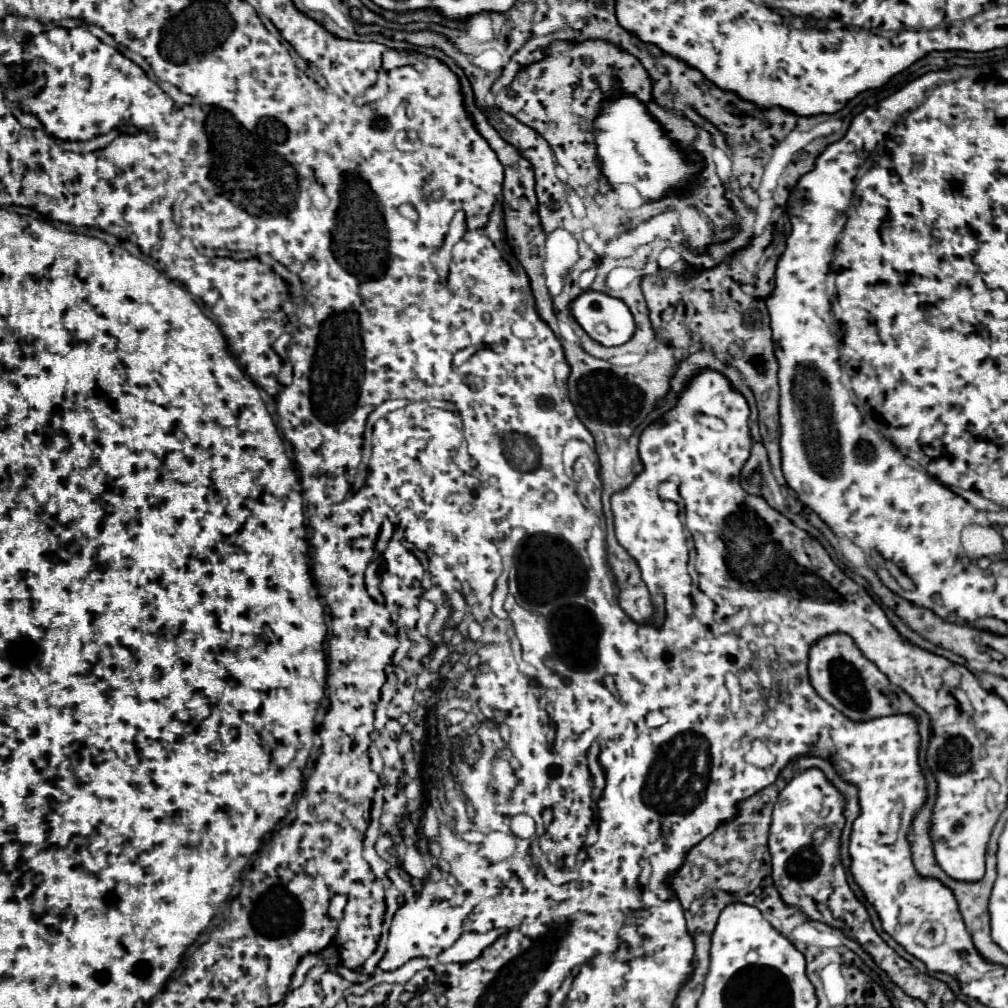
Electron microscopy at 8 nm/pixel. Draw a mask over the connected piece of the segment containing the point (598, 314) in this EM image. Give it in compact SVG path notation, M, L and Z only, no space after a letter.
M587 291L571 303L577 323L601 345L617 347L627 343L635 333L635 319L629 307L607 293Z

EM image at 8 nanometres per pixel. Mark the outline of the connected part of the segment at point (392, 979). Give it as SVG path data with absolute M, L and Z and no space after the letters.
M413 958L403 966L392 972L385 972L383 978L389 980L389 983L398 983L404 985L416 973L421 970L421 958Z

